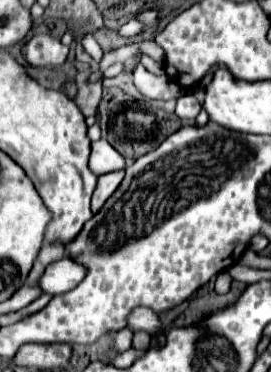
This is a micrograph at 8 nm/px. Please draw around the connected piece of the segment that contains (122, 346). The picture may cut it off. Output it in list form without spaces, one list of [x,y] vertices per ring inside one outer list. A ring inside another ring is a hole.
[[[123,328],[119,334],[111,334],[115,340],[115,350],[117,352],[125,352],[131,348],[131,340],[133,340],[133,330],[131,328]]]

